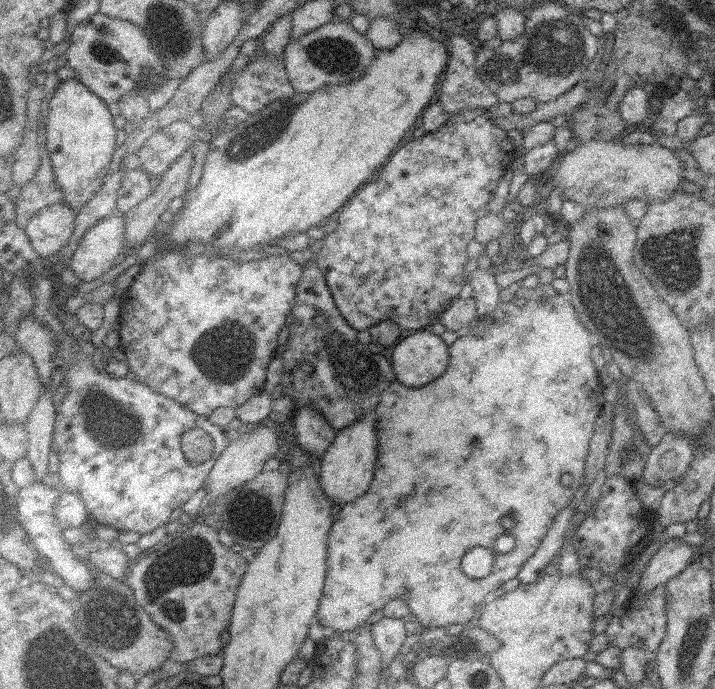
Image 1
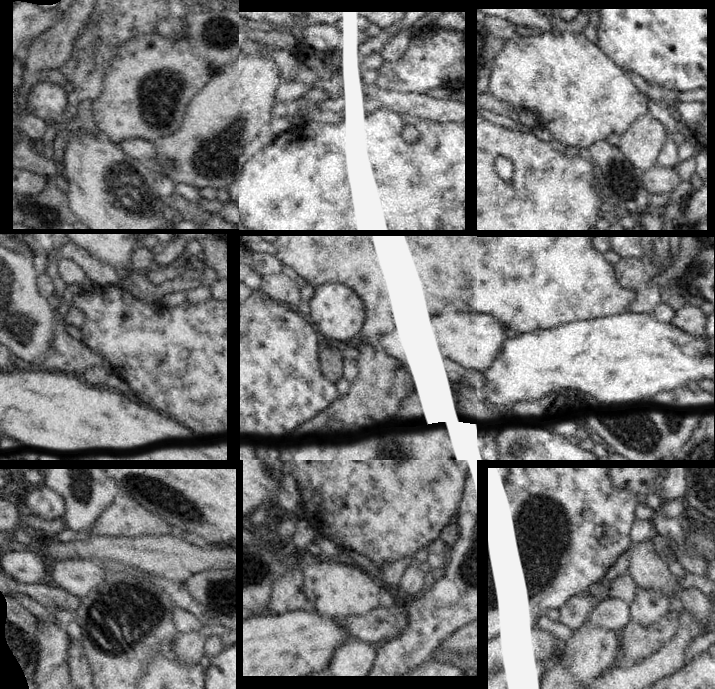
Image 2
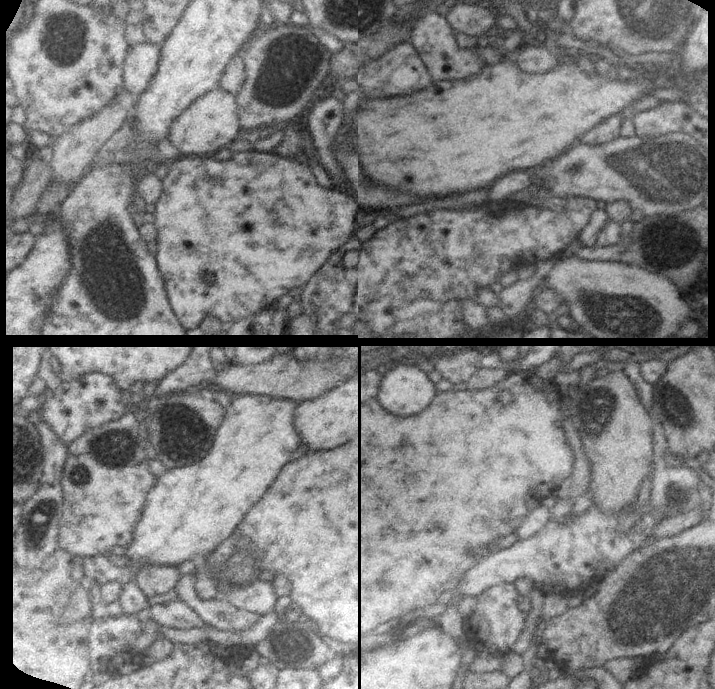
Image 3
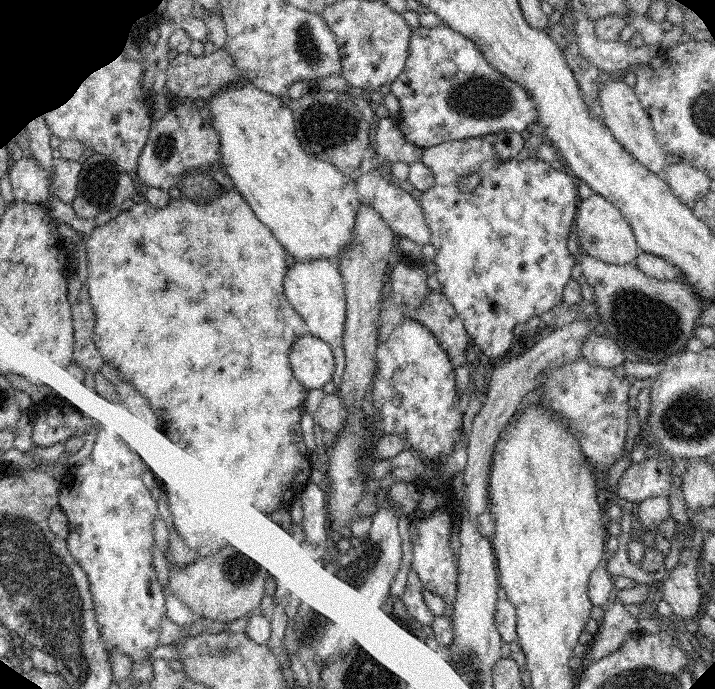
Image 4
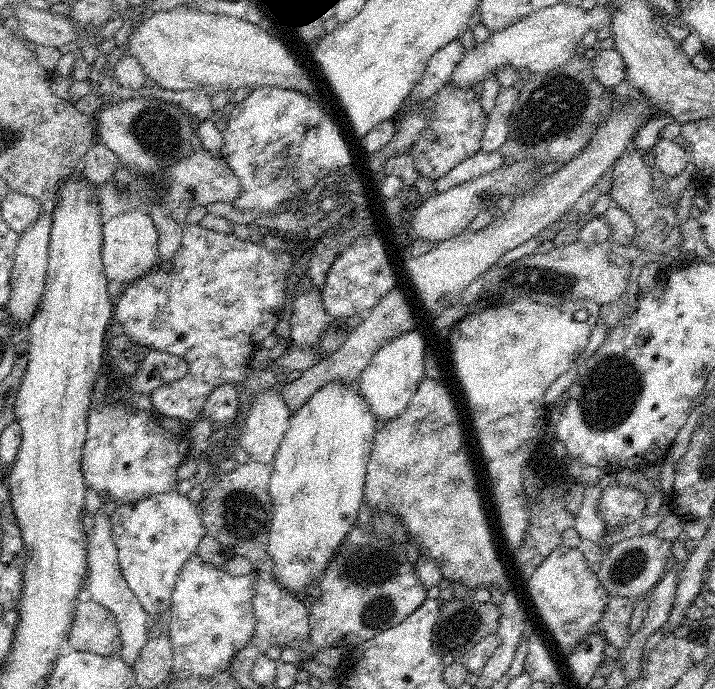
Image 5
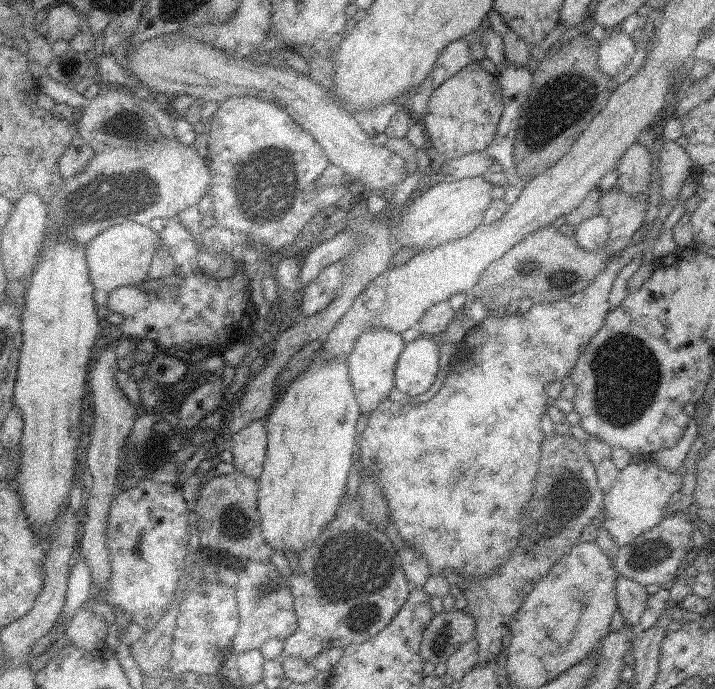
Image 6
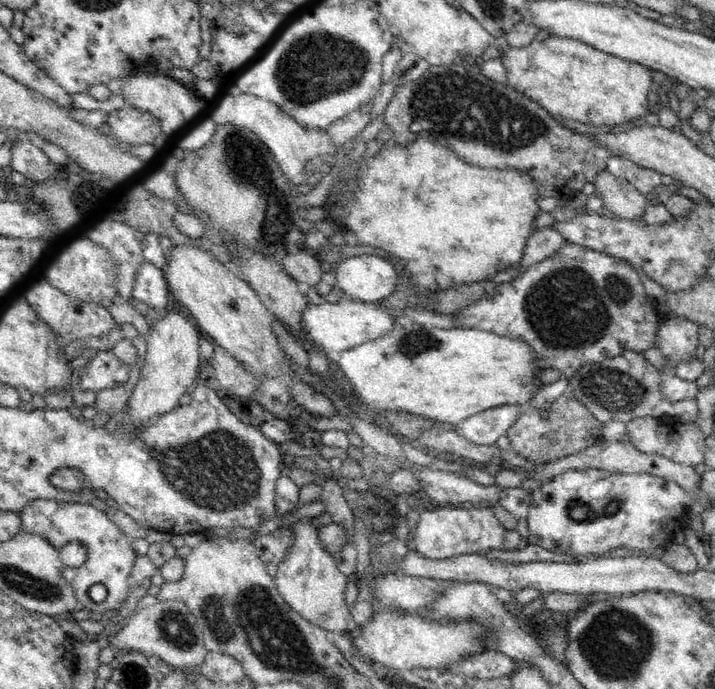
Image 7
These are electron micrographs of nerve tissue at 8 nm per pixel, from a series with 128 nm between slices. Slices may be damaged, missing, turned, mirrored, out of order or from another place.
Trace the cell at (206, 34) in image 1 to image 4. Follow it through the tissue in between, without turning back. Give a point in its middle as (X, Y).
(698, 490)

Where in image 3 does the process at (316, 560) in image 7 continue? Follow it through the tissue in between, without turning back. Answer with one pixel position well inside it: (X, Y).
(211, 124)

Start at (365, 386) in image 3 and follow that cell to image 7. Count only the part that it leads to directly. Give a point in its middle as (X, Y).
(335, 326)

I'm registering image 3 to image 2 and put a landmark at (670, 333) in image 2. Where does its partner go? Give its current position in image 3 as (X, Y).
(162, 568)

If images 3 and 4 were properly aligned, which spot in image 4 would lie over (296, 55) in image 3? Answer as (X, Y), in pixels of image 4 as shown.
(652, 333)

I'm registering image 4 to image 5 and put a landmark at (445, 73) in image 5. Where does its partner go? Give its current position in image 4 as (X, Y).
(493, 603)

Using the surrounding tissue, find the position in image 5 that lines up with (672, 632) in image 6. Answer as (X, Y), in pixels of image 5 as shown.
(656, 640)

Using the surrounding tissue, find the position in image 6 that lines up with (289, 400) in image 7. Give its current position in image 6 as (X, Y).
(310, 271)

